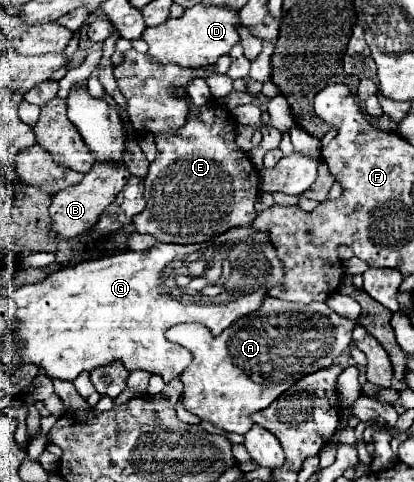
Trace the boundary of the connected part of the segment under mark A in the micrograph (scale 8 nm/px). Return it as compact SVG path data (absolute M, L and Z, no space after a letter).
M266 296L258 310L238 318L236 322L232 322L230 328L226 328L226 332L218 336L212 336L212 332L202 324L178 324L169 328L165 336L192 352L192 364L182 374L184 384L182 404L186 406L186 410L202 420L212 422L214 426L226 432L246 434L252 428L250 414L268 408L280 394L284 394L300 378L332 366L332 362L350 346L354 326L356 326L354 320L346 320L334 314L324 302L294 304L288 300Z

